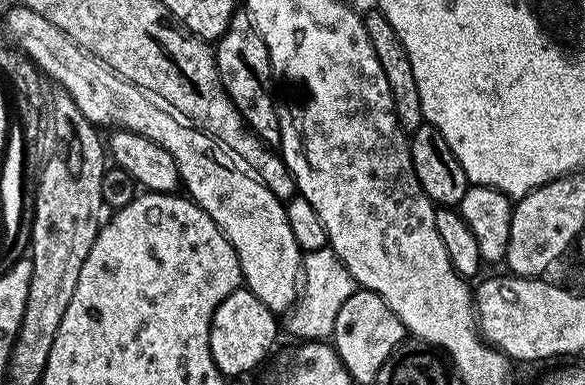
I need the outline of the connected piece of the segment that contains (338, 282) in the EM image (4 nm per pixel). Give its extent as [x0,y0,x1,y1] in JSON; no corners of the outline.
[284,247,358,342]

